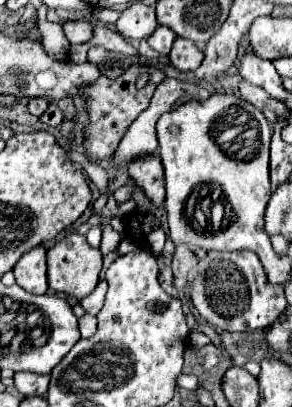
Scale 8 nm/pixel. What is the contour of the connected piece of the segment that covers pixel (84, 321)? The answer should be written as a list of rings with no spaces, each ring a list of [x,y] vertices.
[[[81,316],[79,318],[79,330],[81,330],[81,336],[83,338],[87,338],[87,336],[91,336],[93,332],[95,332],[95,328],[97,328],[97,318],[95,316]]]

